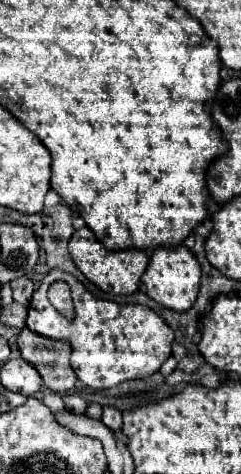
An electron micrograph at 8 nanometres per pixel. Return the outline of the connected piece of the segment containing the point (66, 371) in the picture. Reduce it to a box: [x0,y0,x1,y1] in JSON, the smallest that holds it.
[17,326,77,391]

